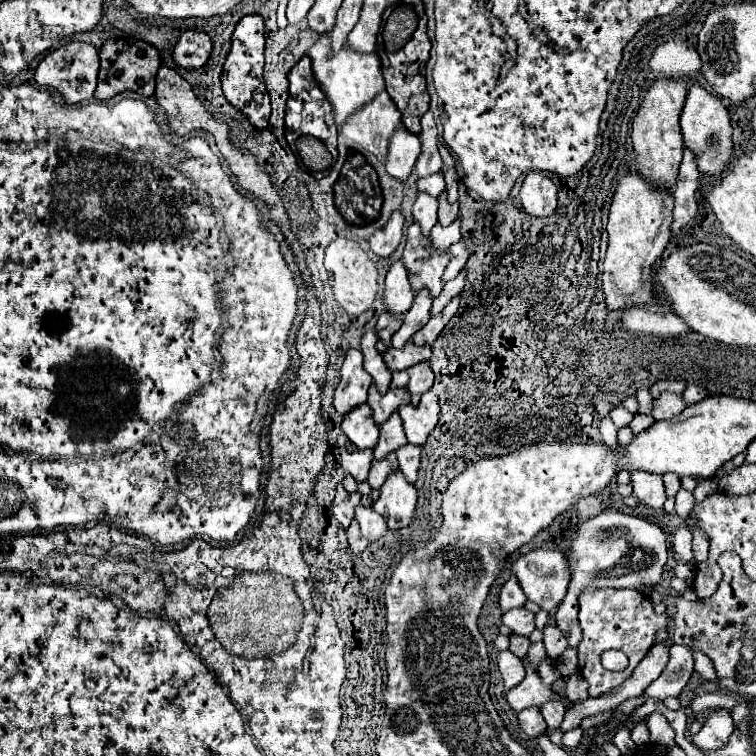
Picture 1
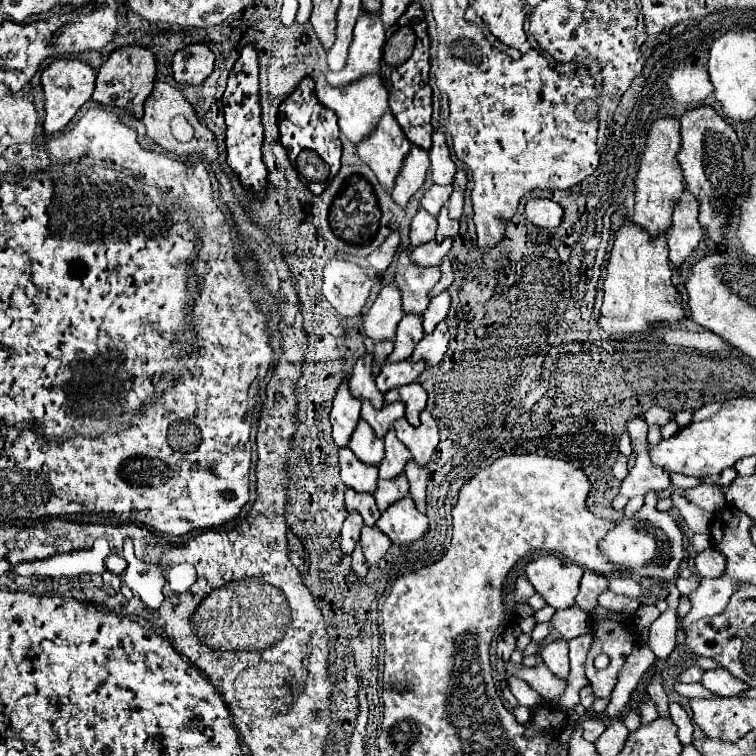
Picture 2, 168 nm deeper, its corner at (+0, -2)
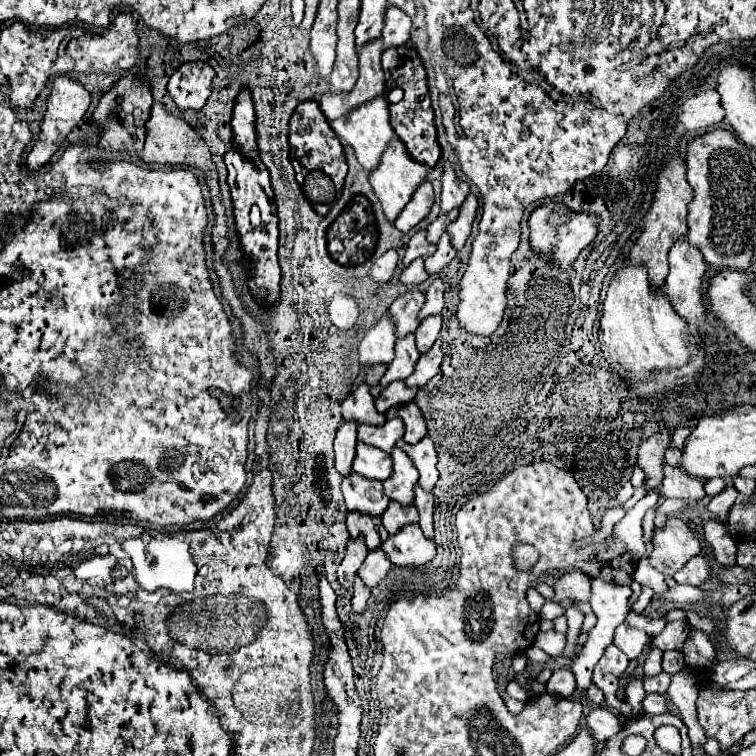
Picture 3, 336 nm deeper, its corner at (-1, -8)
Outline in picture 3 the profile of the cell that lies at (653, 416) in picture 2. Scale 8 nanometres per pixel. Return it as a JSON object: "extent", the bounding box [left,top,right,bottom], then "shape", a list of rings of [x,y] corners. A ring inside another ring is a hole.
{"extent":[638,429,670,489],"shape":[[[660,429],[652,437],[644,439],[638,447],[638,465],[644,469],[648,483],[648,489],[658,489],[662,483],[662,459],[664,449],[670,445],[670,433],[668,429]]]}

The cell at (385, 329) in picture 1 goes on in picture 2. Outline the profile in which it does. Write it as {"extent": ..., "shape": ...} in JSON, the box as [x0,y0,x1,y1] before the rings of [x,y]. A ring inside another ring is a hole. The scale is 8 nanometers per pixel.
{"extent":[365,339,393,365],"shape":[[[367,339],[365,345],[367,345],[367,351],[373,355],[375,363],[379,363],[379,365],[383,365],[387,355],[393,351],[393,341],[371,341],[371,339]]]}

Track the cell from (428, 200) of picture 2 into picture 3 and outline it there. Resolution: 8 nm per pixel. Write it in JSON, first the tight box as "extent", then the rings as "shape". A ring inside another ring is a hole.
{"extent":[428,209,458,243],"shape":[[[452,209],[448,213],[440,213],[430,225],[428,225],[428,241],[436,243],[440,239],[440,235],[444,233],[444,229],[448,227],[450,221],[454,221],[454,217],[458,217],[458,209]]]}

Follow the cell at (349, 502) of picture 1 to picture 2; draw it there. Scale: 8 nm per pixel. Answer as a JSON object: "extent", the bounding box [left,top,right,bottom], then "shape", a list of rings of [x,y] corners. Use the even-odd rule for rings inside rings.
{"extent":[341,513,363,555],"shape":[[[349,513],[345,523],[343,523],[343,529],[341,529],[341,551],[345,555],[351,555],[357,541],[359,541],[359,535],[361,535],[361,527],[363,527],[363,519],[361,515],[355,515],[355,513]]]}

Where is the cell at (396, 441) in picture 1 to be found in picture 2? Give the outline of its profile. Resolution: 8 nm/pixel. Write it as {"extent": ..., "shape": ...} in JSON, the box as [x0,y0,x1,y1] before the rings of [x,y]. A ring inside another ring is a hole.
{"extent":[379,429,411,479],"shape":[[[389,429],[385,435],[385,459],[379,465],[379,477],[381,479],[395,479],[403,473],[405,463],[411,459],[409,451],[405,451],[405,445],[397,439],[395,431]]]}

